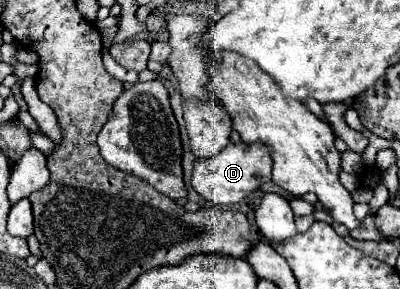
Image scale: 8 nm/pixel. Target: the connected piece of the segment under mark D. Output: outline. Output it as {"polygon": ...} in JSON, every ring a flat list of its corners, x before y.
{"polygon":[[228,143,216,157,198,159,194,163,194,175,192,185,194,189,208,201,216,205,236,205,242,199,246,199,252,191,256,191,262,183,272,179,272,149,264,143]]}

